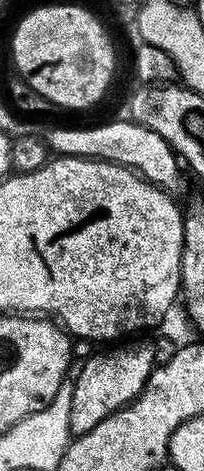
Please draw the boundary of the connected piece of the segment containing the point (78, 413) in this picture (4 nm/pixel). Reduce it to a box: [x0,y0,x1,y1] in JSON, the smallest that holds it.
[69,340,156,435]

